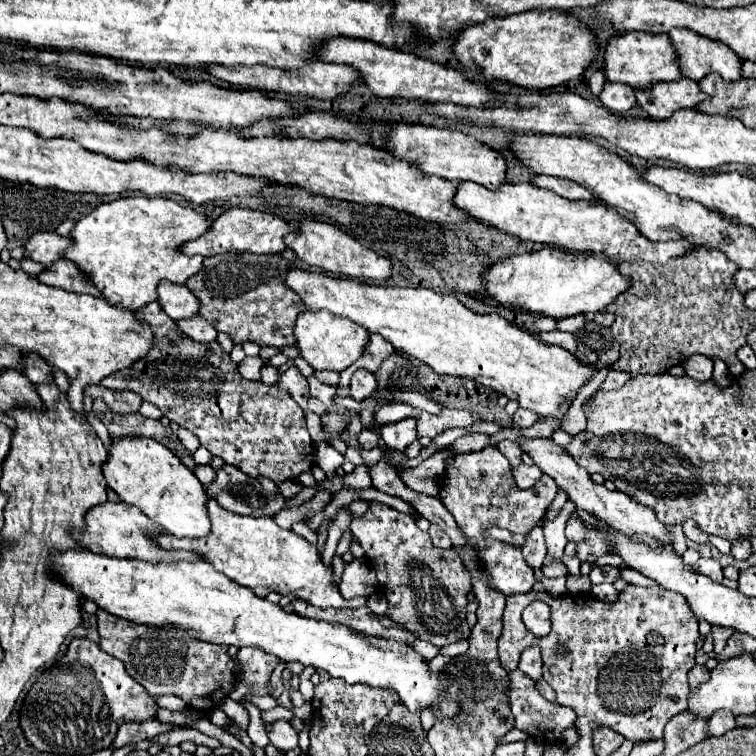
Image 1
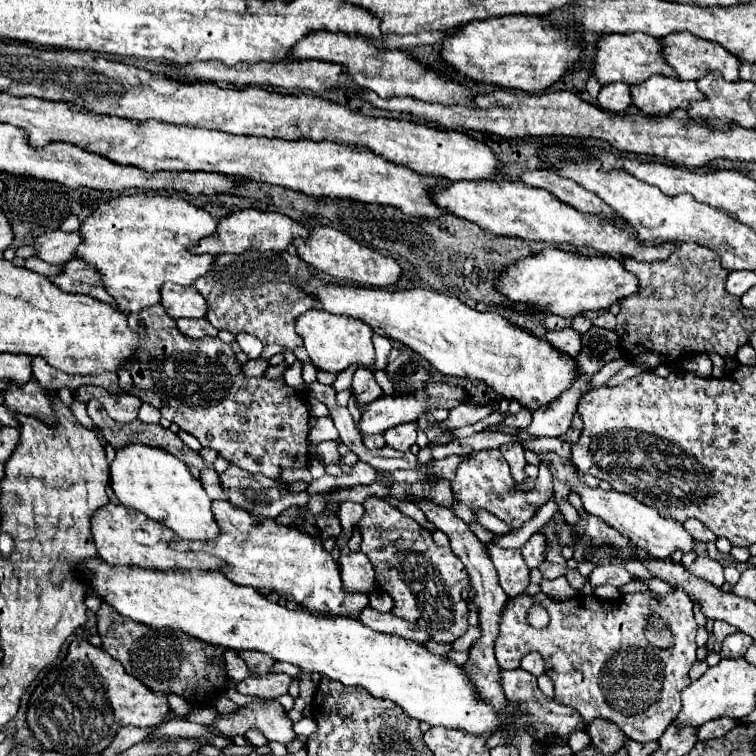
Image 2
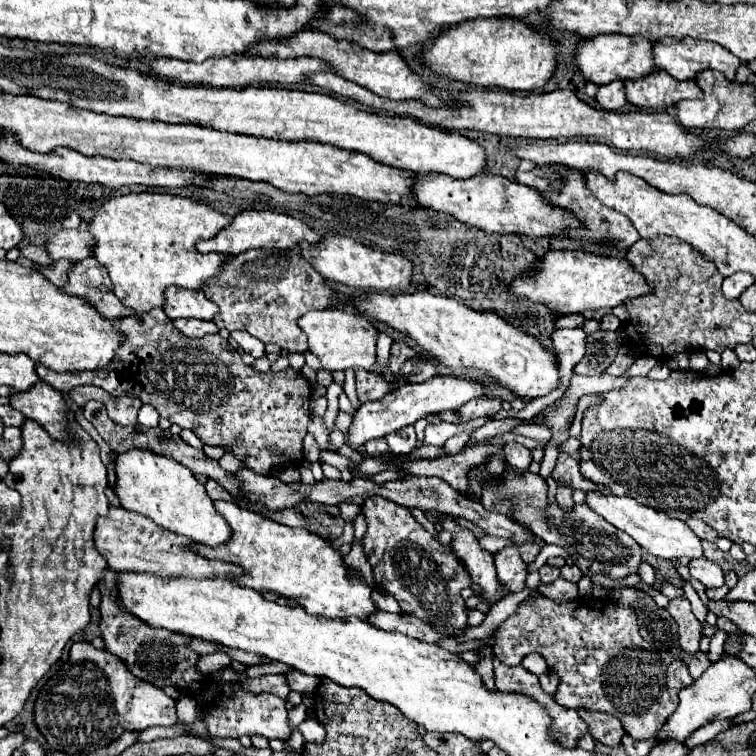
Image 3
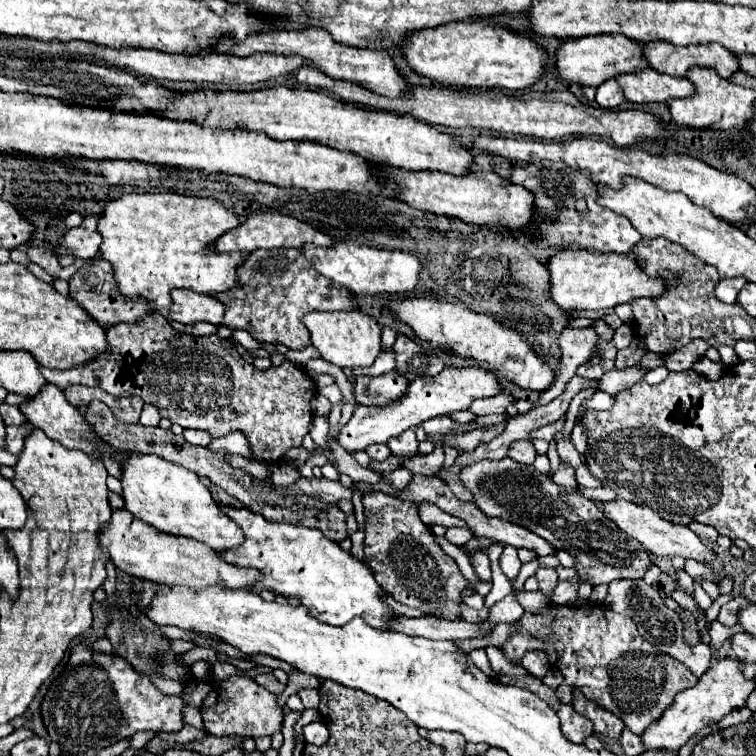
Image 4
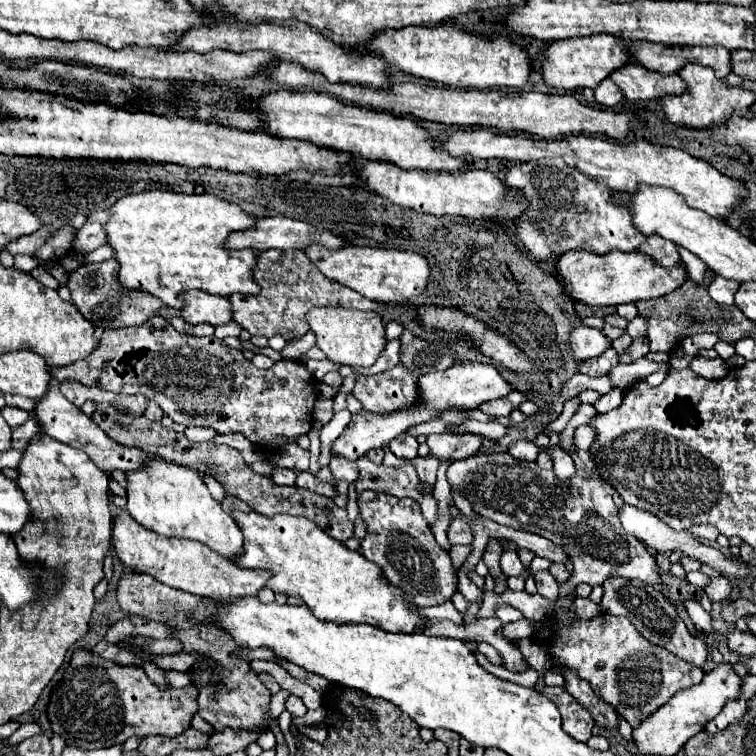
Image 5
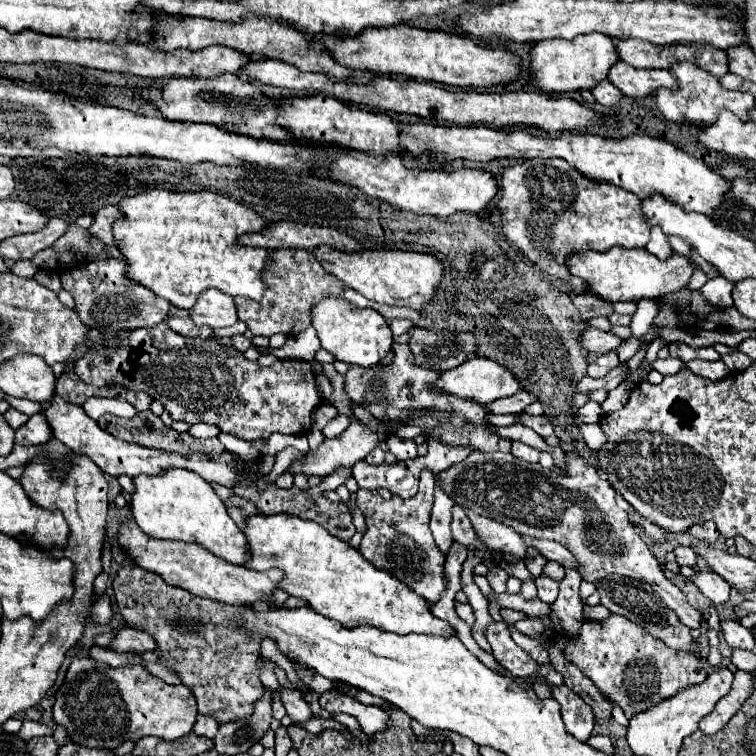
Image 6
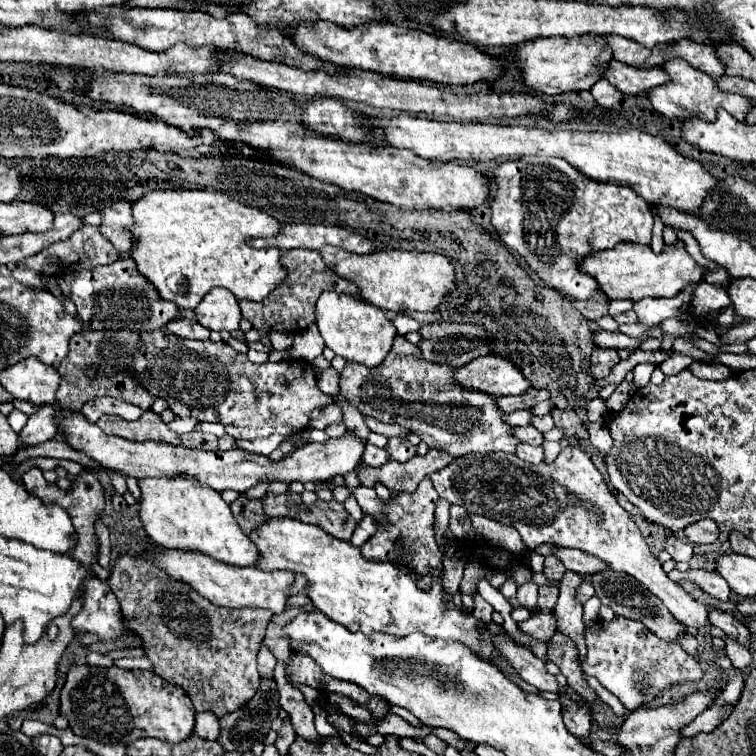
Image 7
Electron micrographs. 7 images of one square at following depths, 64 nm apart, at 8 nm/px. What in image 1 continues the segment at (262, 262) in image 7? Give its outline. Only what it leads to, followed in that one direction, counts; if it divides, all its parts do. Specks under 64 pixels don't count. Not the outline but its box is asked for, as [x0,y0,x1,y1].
[64,198,212,312]

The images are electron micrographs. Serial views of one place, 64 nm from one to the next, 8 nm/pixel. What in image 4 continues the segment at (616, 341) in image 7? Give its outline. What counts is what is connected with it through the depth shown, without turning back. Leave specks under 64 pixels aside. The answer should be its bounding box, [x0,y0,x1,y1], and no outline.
[534,328,598,406]

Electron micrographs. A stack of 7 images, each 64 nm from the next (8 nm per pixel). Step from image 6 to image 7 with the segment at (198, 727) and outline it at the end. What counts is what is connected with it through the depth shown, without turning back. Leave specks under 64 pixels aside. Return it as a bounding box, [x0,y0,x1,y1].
[194,712,220,740]

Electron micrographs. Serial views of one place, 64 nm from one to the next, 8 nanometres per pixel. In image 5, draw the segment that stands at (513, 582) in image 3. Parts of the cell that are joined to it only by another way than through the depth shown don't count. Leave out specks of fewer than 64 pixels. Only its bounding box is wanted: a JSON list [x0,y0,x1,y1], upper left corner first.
[500,550,526,576]

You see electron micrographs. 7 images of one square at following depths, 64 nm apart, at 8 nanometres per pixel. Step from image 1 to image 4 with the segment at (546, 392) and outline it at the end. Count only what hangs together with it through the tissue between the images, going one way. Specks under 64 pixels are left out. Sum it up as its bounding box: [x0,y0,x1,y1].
[390,298,554,390]

